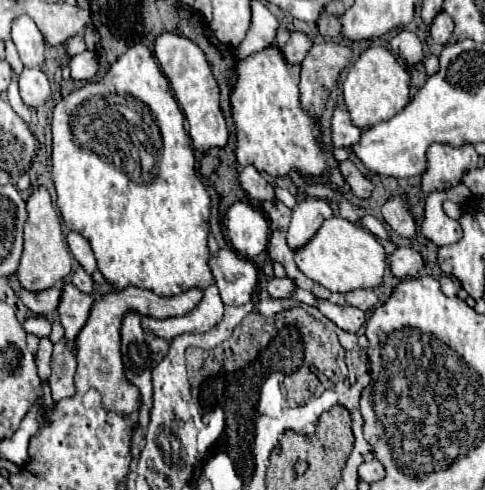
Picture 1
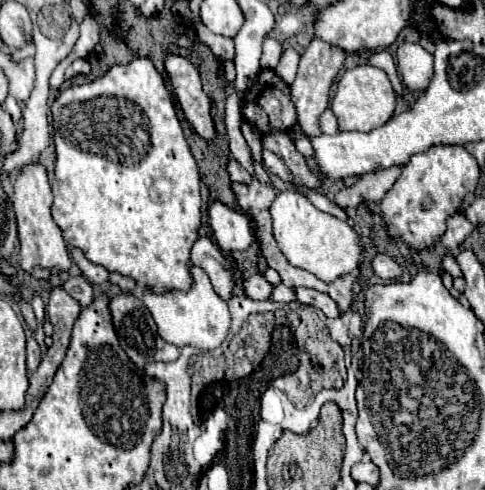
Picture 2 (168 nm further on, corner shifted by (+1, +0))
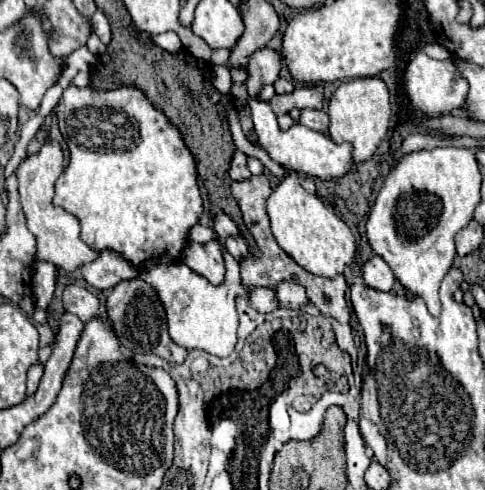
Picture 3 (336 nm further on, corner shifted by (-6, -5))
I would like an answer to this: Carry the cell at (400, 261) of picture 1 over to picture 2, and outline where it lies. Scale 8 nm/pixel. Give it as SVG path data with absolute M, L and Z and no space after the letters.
M377 254L373 260L371 260L371 268L373 272L381 278L381 280L393 280L393 278L399 278L401 276L401 268L399 264L387 256L387 254Z

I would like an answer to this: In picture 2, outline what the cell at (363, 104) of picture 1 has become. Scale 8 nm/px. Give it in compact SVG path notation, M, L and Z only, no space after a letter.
M363 64L349 68L335 90L335 96L331 100L331 110L337 116L339 130L357 130L357 132L371 132L379 126L383 126L395 110L395 92L391 88L391 82L387 74L375 66Z

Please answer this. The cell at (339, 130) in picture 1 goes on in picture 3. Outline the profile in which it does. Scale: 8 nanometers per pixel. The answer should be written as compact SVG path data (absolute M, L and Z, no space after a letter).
M304 109L300 115L300 123L306 125L312 131L318 133L328 133L328 113L326 111L314 111L314 109Z

